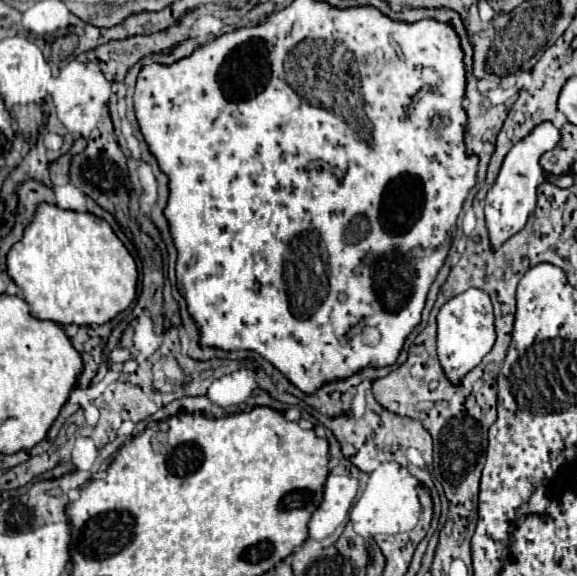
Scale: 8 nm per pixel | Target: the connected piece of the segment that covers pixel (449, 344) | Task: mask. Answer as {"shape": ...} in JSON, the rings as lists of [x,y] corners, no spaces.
{"shape":[[[469,288],[451,298],[439,310],[437,326],[437,354],[441,368],[451,384],[461,384],[463,376],[467,376],[495,344],[495,316],[489,296],[479,288]]]}

